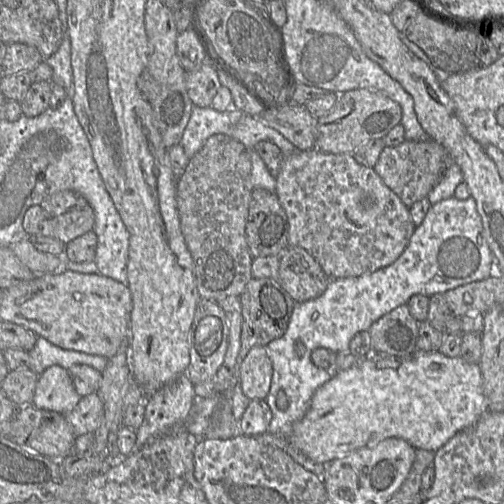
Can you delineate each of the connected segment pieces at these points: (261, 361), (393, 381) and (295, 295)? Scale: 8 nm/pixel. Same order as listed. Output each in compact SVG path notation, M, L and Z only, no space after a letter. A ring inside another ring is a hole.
M254 346L248 352L239 369L239 382L250 400L266 399L273 376L272 361L266 348Z
M416 349L409 355L390 355L372 352L370 355L359 358L358 363L351 368L336 372L330 380L315 391L308 411L303 418L295 423L287 441L289 445L301 451L314 462L320 464L327 464L360 448L372 447L387 438L401 438L415 449L425 449L436 452L457 432L474 424L486 410L487 403L483 393L483 381L479 364L468 363L460 356L448 357L439 351L423 351Z
M287 246L279 256L278 281L295 302L322 295L331 279L304 248Z

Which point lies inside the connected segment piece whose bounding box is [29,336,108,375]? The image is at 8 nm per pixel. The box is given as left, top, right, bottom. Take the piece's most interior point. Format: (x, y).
(44, 354)

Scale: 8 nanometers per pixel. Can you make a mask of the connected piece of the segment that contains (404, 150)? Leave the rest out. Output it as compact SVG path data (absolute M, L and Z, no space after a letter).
M432 139L405 140L395 147L384 147L373 169L409 209L416 201L427 197L441 180L448 165L448 152L438 142Z

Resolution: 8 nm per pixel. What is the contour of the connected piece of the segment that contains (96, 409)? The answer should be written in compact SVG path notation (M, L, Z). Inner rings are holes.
M97 393L81 398L76 407L63 414L70 423L75 436L94 433L100 426L104 414L104 406Z

